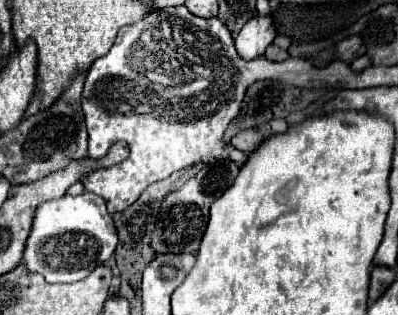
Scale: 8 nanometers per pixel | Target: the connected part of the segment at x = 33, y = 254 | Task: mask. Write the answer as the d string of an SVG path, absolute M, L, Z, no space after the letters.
M81 193L75 197L63 195L59 199L45 201L35 209L33 225L25 241L23 265L29 273L41 273L49 283L75 283L87 277L87 273L91 273L91 269L95 269L97 265L103 265L113 255L115 247L117 247L117 233L103 199L93 193Z

